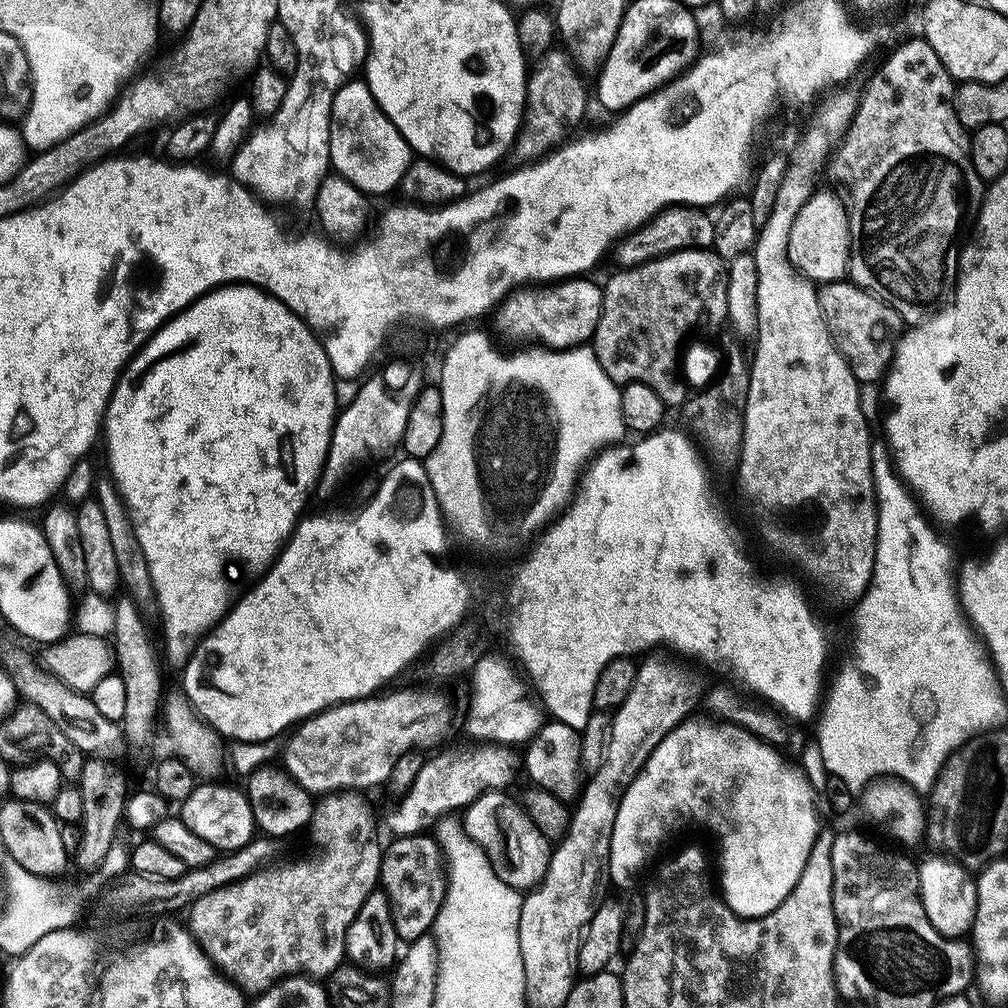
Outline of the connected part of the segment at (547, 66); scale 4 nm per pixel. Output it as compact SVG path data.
M550 50L546 53L545 56L539 57L539 59L535 61L536 69L533 67L528 77L528 93L526 94L526 98L524 99L524 118L520 122L520 129L518 130L518 134L516 135L516 141L512 143L510 149L511 159L514 158L516 160L520 160L516 162L519 162L521 165L524 166L527 166L538 160L543 160L544 157L547 156L549 152L561 147L561 145L563 145L566 140L566 137L564 137L564 135L566 135L567 132L571 130L571 128L576 128L579 126L580 119L583 118L584 111L586 111L588 108L588 96L590 100L590 92L589 89L588 92L586 89L584 89L584 82L582 80L584 78L581 76L581 73L577 70L576 66L574 65L567 51L564 50L561 50L561 52L556 52L556 51L557 50Z

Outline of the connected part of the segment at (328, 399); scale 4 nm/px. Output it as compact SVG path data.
M247 282L213 288L205 296L199 296L187 308L167 320L163 329L153 339L147 340L124 367L120 379L116 381L116 389L112 391L108 409L104 412L102 444L104 440L108 447L107 471L128 509L134 534L138 534L142 554L146 554L146 566L150 566L150 582L154 582L156 592L154 604L155 607L160 607L160 616L164 619L163 655L165 652L172 660L191 661L197 642L203 641L219 624L237 599L236 587L255 581L272 567L282 545L301 519L305 511L304 503L307 502L308 495L313 495L320 471L328 463L332 434L338 424L336 384L338 385L337 377L320 337L279 298Z

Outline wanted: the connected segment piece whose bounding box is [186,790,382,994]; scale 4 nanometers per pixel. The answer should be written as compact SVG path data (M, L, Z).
M335 790L333 792L321 795L315 801L312 810L312 819L306 828L307 834L312 835L312 844L316 847L316 853L308 856L305 860L296 860L293 864L273 863L271 866L261 866L256 871L249 873L248 876L234 881L232 884L222 885L213 892L200 896L191 902L188 909L188 921L186 927L191 932L194 939L200 943L200 948L212 959L219 971L223 972L232 983L240 987L241 992L245 994L259 994L277 984L278 981L286 976L305 975L309 978L331 977L345 963L346 953L344 943L346 942L346 930L350 922L354 922L354 914L366 902L366 898L371 892L377 891L378 881L380 879L380 857L382 855L382 840L376 837L376 816L372 813L372 808L363 800L361 793L356 790Z

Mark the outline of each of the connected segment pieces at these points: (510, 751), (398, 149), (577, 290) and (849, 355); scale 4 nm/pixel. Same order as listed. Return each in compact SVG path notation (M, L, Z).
M476 742L466 748L452 748L427 757L410 790L401 797L398 806L389 812L387 826L393 835L419 835L426 823L450 810L463 809L473 803L483 792L499 791L509 787L516 772L519 773L521 755L511 745L495 742Z
M363 79L340 85L334 94L330 114L331 167L345 176L353 186L365 194L380 196L383 192L399 189L402 174L412 164L414 153L390 118L378 106L374 94Z
M569 278L543 286L524 286L504 297L495 309L496 328L512 340L532 340L533 345L563 350L584 346L596 332L604 293L592 278Z
M847 279L836 280L832 284L819 285L818 295L822 314L836 349L848 361L854 378L861 385L868 386L883 381L896 354L896 341L902 335L900 316L875 292L868 292Z

